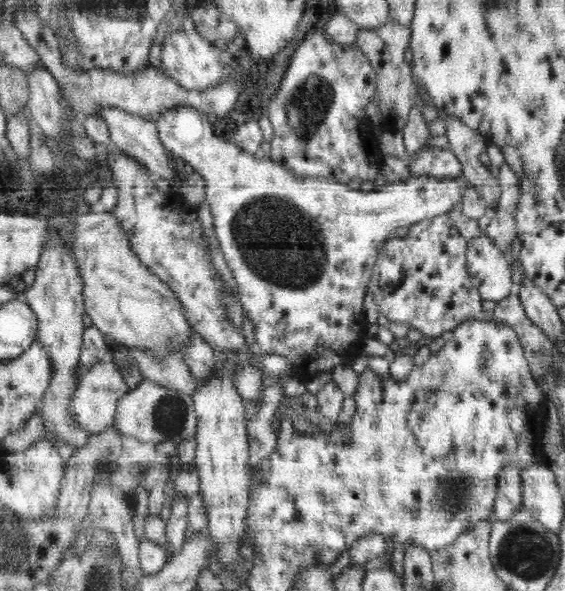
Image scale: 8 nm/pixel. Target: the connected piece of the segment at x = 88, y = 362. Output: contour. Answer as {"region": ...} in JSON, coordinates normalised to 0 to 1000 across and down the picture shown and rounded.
{"region":[[[166,548],[150,553],[147,560],[142,601],[142,621],[138,621],[138,636],[142,638],[161,619],[175,613],[195,613],[200,607],[200,597],[191,592],[184,565]]]}

